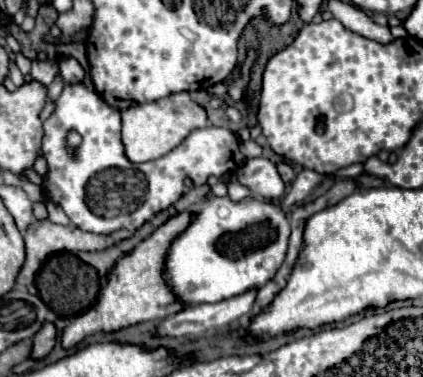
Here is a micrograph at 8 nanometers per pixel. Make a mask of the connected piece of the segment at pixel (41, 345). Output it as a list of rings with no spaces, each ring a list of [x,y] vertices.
[[[45,322],[45,324],[41,326],[41,330],[35,334],[33,354],[31,354],[31,356],[37,358],[37,360],[45,358],[45,356],[53,350],[55,340],[57,340],[57,330],[55,330],[55,326],[53,326],[51,322]]]

